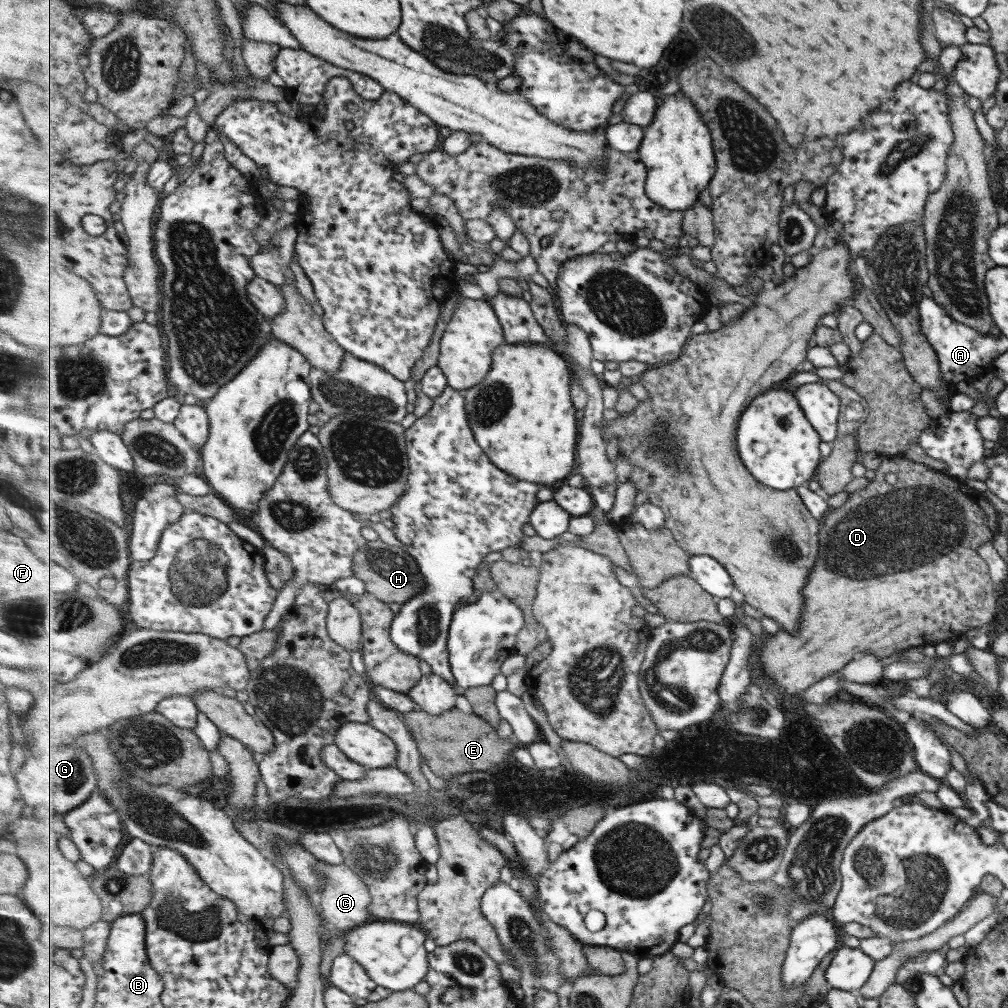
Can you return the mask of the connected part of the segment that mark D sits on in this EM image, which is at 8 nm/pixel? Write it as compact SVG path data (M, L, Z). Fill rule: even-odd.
M886 456L874 470L874 478L865 487L849 494L846 501L838 508L829 510L819 524L819 544L823 556L819 556L819 568L815 568L815 576L811 576L811 588L805 588L806 608L803 610L803 620L797 634L791 634L787 630L779 630L763 642L761 646L760 662L763 663L763 673L773 683L778 685L782 695L803 695L811 684L841 670L849 660L858 654L871 651L878 658L887 657L897 651L903 651L909 647L924 647L929 644L936 644L942 641L953 641L962 635L970 627L981 629L993 618L995 610L1000 608L998 596L987 574L986 563L978 556L977 550L986 541L991 541L997 533L1000 512L984 500L982 493L968 487L963 480L943 471L934 471L930 467L910 461L900 456ZM884 474L895 474L895 483L885 482Z

